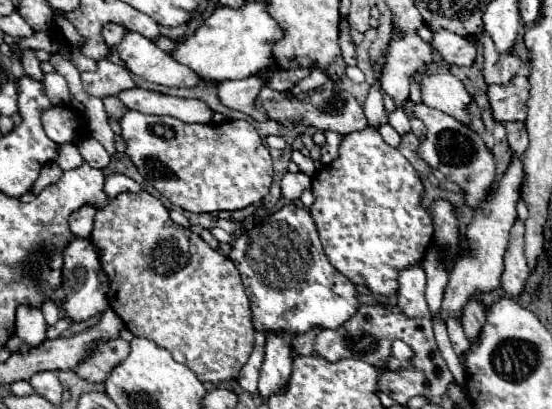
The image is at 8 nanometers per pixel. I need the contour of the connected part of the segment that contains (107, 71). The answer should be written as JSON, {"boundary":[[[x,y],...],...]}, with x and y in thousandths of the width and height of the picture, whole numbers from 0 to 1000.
{"boundary":[[[179,144],[176,174],[147,178],[147,198],[150,198],[150,213],[158,218],[158,227],[165,227],[172,237],[212,232],[212,222],[245,213],[237,178],[226,164],[208,159],[197,144]]]}

